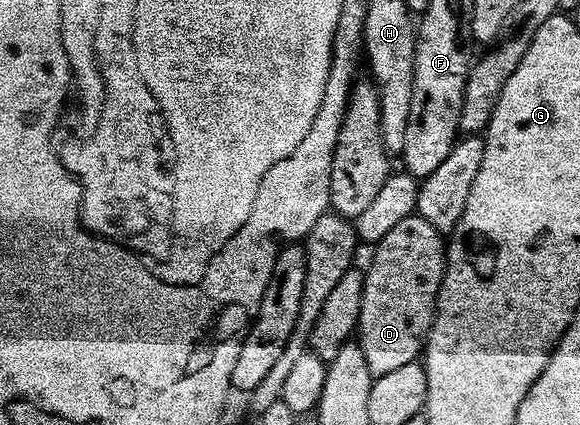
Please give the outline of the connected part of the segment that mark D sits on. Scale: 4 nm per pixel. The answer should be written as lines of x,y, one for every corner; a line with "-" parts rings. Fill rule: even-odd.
416,214
404,218
404,222
399,222
393,230
388,230
382,243
373,249
374,261
370,268
365,269
364,298
356,329
356,342
364,350
364,362
368,362
371,377
389,374
399,366
413,364
419,359
430,334
434,307
438,304
438,291
442,285
442,276
446,273
446,250
443,233
436,231

